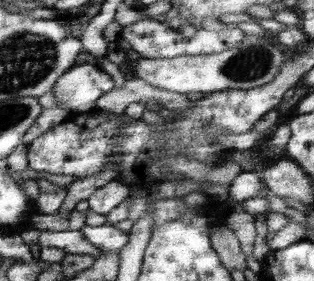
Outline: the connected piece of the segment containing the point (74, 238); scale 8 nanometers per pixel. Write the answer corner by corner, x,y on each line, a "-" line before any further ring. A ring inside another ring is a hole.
42,230
38,237
40,246
55,247
66,253
89,254
96,259
103,254
97,249
80,230
51,231

